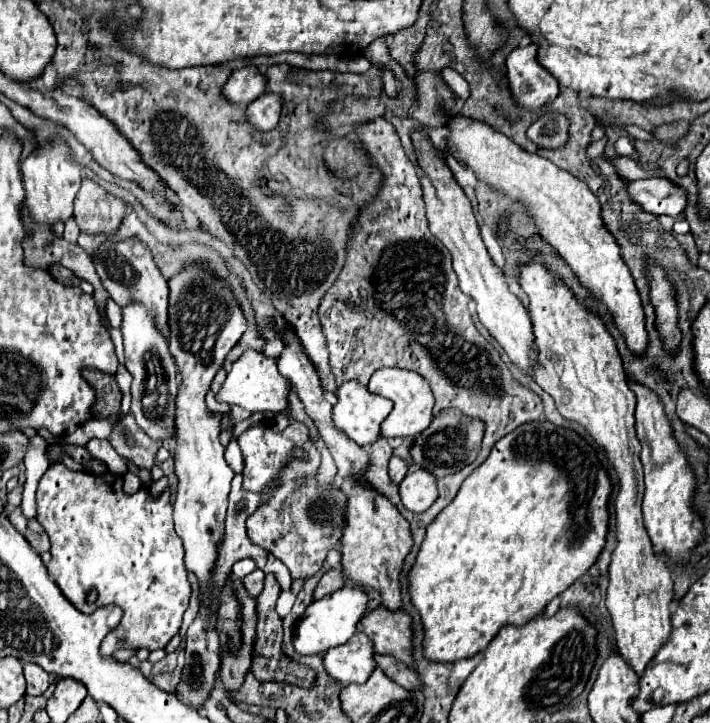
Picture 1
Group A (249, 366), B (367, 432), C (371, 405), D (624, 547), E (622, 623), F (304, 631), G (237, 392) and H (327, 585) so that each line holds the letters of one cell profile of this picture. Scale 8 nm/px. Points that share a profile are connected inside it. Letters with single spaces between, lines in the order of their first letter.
A G
B C
D E
F
H

